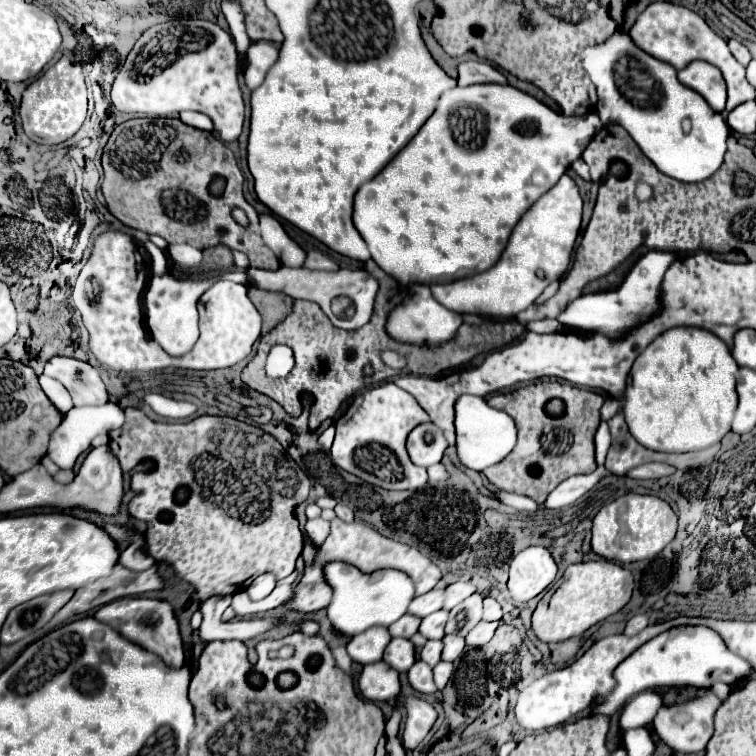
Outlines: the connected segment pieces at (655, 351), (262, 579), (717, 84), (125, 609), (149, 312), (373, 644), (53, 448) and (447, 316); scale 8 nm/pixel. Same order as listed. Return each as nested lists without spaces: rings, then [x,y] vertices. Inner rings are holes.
[[[672,328],[654,338],[636,358],[626,398],[622,402],[607,398],[600,408],[601,419],[608,421],[622,408],[632,436],[652,450],[692,452],[708,448],[730,432],[738,404],[736,372],[738,364],[724,340],[704,328]]]
[[[262,574],[246,588],[246,592],[248,592],[250,600],[262,600],[274,590],[274,586],[276,586],[276,578],[272,574]]]
[[[692,62],[678,72],[678,80],[698,92],[714,112],[722,112],[726,106],[726,84],[722,72],[708,62]]]
[[[136,596],[136,598],[122,598],[122,600],[114,600],[106,606],[102,606],[96,614],[96,620],[112,626],[116,632],[120,632],[124,638],[128,638],[130,642],[146,648],[148,652],[158,654],[166,666],[170,668],[182,668],[186,664],[186,656],[184,656],[184,644],[180,638],[180,628],[178,628],[178,620],[174,616],[174,608],[170,602],[166,600],[156,600],[156,598],[146,598],[146,596]]]
[[[144,242],[146,250],[150,252],[152,258],[152,276],[148,290],[144,294],[144,310],[146,310],[146,324],[152,332],[152,338],[170,354],[170,356],[184,356],[186,352],[192,350],[192,344],[199,338],[199,313],[197,304],[200,296],[212,288],[218,280],[232,280],[232,282],[246,282],[244,270],[234,270],[234,272],[222,272],[212,278],[176,278],[170,272],[170,262],[156,244]]]
[[[368,628],[348,642],[348,654],[358,664],[374,664],[382,660],[384,648],[392,640],[388,628]]]
[[[108,402],[104,406],[82,406],[82,408],[72,408],[62,424],[54,430],[52,438],[50,438],[50,448],[48,448],[48,456],[52,458],[54,464],[58,464],[62,470],[70,470],[76,462],[76,458],[90,446],[92,438],[98,434],[108,434],[114,428],[120,428],[124,424],[124,410],[114,404]]]
[[[414,284],[410,288],[406,306],[404,304],[396,306],[396,310],[390,312],[386,330],[390,332],[390,336],[394,336],[396,340],[402,340],[402,342],[410,342],[410,344],[420,344],[420,342],[438,344],[438,342],[450,340],[456,334],[456,330],[460,328],[460,324],[462,324],[462,316],[452,312],[452,310],[448,310],[448,308],[444,308],[442,304],[438,304],[434,300],[434,296],[430,294],[428,286]]]

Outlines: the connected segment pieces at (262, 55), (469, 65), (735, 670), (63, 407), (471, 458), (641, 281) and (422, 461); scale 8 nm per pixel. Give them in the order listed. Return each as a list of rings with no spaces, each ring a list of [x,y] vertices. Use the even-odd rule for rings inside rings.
[[[252,42],[246,50],[246,68],[242,72],[244,84],[248,90],[256,90],[268,68],[276,62],[278,58],[278,48],[272,42]]]
[[[462,62],[458,66],[458,86],[508,84],[506,76],[486,62]]]
[[[678,626],[658,634],[658,638],[648,640],[614,670],[614,678],[618,684],[614,692],[594,708],[594,714],[612,716],[618,708],[626,704],[626,700],[630,700],[632,696],[644,690],[674,688],[674,686],[710,688],[716,682],[724,682],[724,684],[740,682],[750,674],[752,674],[752,666],[746,660],[732,654],[726,648],[724,640],[714,630],[706,626]]]
[[[42,374],[42,376],[40,376],[40,386],[42,386],[44,394],[46,394],[50,400],[54,400],[56,408],[58,408],[62,414],[66,414],[66,412],[72,408],[70,394],[68,394],[68,390],[66,390],[60,382],[56,382],[54,378],[48,378],[48,376]]]
[[[460,396],[456,402],[456,448],[458,458],[466,468],[482,470],[503,460],[516,446],[516,426],[514,420],[500,410],[494,410],[486,404],[484,398]]]
[[[650,250],[636,262],[636,266],[628,272],[624,282],[616,290],[600,290],[592,294],[582,294],[576,300],[572,300],[568,308],[564,308],[558,314],[556,320],[564,326],[578,328],[578,330],[590,330],[590,332],[602,332],[610,338],[624,336],[630,328],[634,328],[642,320],[648,320],[660,308],[658,306],[660,282],[674,260],[676,260],[674,252]]]
[[[426,422],[426,424],[418,424],[418,428],[410,432],[406,440],[406,448],[414,464],[428,468],[442,460],[448,444],[444,432],[434,422]]]

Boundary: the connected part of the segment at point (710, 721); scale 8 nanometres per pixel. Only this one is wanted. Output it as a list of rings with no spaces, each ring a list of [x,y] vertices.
[[[708,690],[704,696],[698,698],[690,698],[686,702],[680,704],[670,704],[670,706],[662,706],[656,716],[654,716],[654,730],[660,736],[660,740],[664,744],[668,744],[674,752],[696,752],[696,750],[704,750],[710,736],[714,734],[714,714],[720,708],[722,700]]]

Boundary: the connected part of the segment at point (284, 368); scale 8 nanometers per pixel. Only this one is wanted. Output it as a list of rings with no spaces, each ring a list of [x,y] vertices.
[[[275,345],[271,348],[266,364],[266,371],[274,379],[286,379],[295,364],[292,350],[285,345]]]

